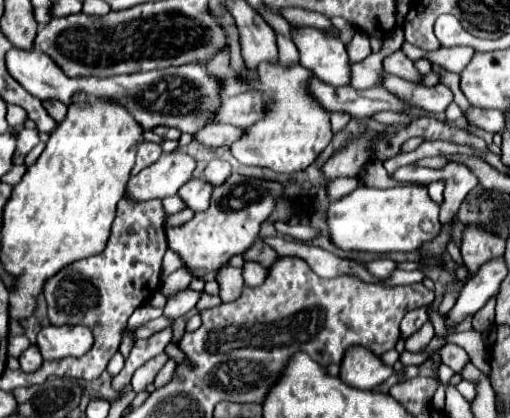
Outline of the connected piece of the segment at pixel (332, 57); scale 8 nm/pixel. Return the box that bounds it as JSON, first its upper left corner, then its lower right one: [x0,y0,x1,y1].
[293,28,351,88]

